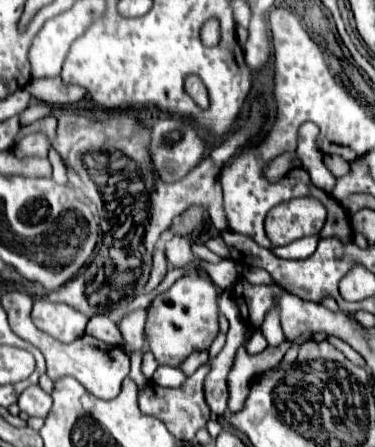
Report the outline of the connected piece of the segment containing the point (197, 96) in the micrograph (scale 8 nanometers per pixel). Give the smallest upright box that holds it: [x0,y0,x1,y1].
[185,75,209,109]

